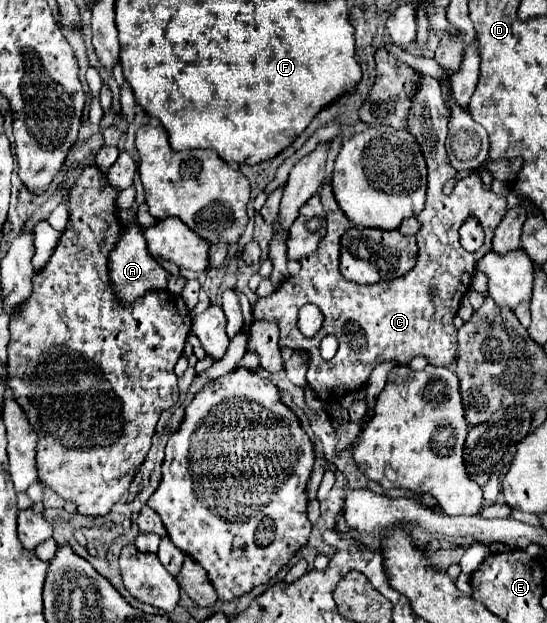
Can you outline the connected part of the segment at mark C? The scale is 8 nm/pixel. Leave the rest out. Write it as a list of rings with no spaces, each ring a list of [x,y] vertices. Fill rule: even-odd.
[[[422,77],[418,93],[412,101],[406,129],[418,139],[424,159],[428,163],[428,193],[426,207],[416,217],[422,223],[422,229],[416,235],[420,253],[416,267],[410,273],[394,281],[380,281],[376,285],[352,285],[342,277],[340,237],[354,225],[352,221],[348,221],[348,217],[344,217],[344,211],[336,205],[330,183],[324,181],[320,189],[320,199],[326,209],[328,233],[320,241],[318,251],[300,259],[300,273],[296,277],[288,277],[284,285],[280,285],[280,289],[260,299],[254,307],[254,319],[276,319],[280,327],[282,347],[290,347],[294,351],[302,351],[308,355],[306,381],[320,401],[338,401],[348,391],[362,389],[362,385],[368,383],[372,369],[388,359],[408,363],[410,359],[422,355],[428,359],[428,363],[442,361],[442,367],[450,367],[454,361],[456,329],[452,325],[452,319],[460,307],[460,299],[470,291],[476,261],[484,257],[488,249],[492,249],[492,237],[498,223],[504,217],[506,199],[486,189],[478,173],[470,173],[468,177],[460,179],[450,195],[442,193],[444,183],[456,175],[444,147],[448,133],[448,117],[450,113],[442,97],[440,83],[434,77]],[[468,217],[476,217],[486,233],[484,245],[474,253],[464,251],[458,237],[458,229]],[[306,303],[314,303],[324,313],[322,329],[310,339],[304,337],[296,327],[298,311]],[[326,335],[336,335],[340,341],[336,357],[328,363],[318,353],[318,345]]]

